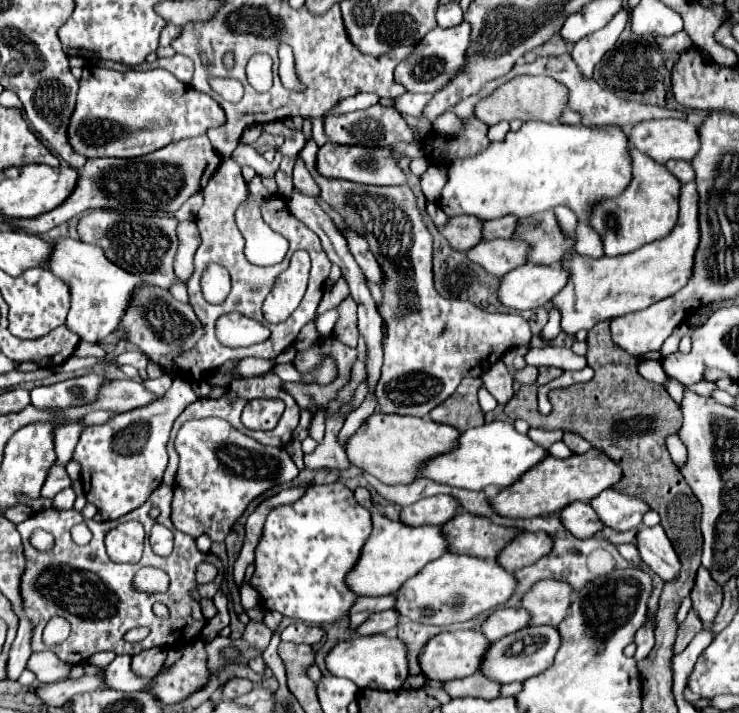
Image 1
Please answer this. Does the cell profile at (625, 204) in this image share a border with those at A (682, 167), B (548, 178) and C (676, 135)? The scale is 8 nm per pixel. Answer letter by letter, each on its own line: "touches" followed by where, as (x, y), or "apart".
A: touches (672, 174)
B: touches (608, 197)
C: touches (646, 155)

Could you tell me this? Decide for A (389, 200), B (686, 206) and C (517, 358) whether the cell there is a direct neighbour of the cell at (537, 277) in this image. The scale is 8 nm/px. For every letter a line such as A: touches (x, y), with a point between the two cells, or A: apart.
A: touches (515, 311)
B: touches (564, 284)
C: apart

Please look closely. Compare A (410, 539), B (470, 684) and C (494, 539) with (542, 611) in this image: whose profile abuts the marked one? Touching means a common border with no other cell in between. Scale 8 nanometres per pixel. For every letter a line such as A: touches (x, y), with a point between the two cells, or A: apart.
A: apart
B: apart
C: apart

